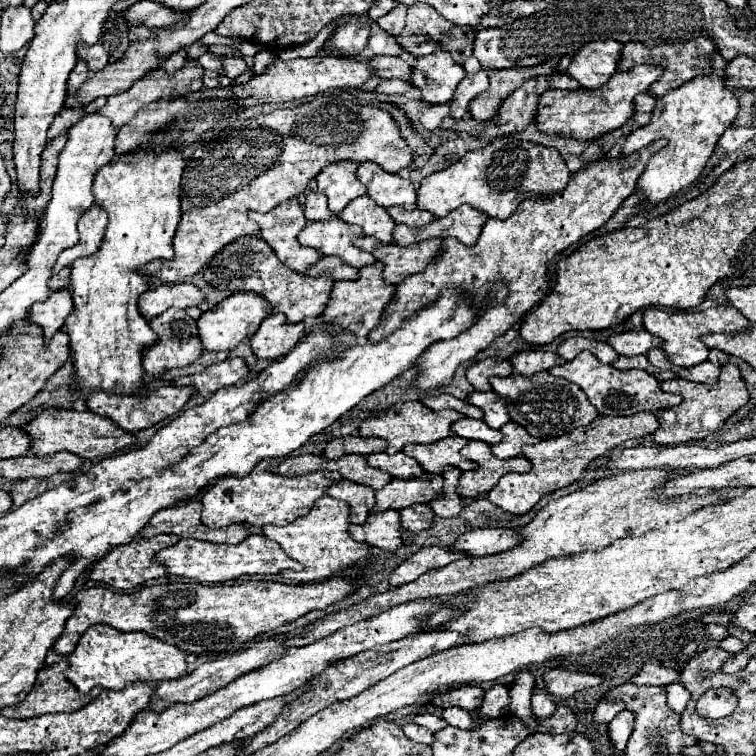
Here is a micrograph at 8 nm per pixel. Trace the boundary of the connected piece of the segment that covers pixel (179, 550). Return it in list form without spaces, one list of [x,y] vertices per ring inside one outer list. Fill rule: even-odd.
[[[251,534],[251,536],[247,536],[247,540],[243,540],[237,546],[213,544],[213,542],[185,538],[185,540],[179,540],[173,546],[163,548],[157,554],[155,560],[163,562],[169,568],[169,574],[185,576],[185,578],[189,578],[193,582],[199,582],[199,584],[225,582],[225,580],[239,578],[243,574],[279,574],[285,568],[303,570],[303,566],[299,562],[295,562],[293,558],[289,558],[277,542],[271,542],[263,534]]]

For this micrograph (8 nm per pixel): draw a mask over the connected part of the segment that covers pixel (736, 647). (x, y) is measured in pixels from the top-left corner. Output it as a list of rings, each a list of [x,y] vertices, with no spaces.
[[[727,636],[725,640],[721,640],[721,642],[719,642],[719,646],[721,646],[723,650],[731,652],[731,654],[739,654],[739,652],[743,652],[743,650],[747,648],[747,644],[745,644],[745,642],[741,642],[739,638],[733,638],[733,636]]]

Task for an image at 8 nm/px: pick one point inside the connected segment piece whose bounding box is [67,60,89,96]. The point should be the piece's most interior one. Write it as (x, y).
(80, 73)

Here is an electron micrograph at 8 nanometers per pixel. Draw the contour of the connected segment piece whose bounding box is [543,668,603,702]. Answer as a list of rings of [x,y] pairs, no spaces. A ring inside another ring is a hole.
[[[559,668],[545,670],[543,680],[545,680],[547,692],[559,702],[571,698],[577,690],[585,690],[585,688],[591,688],[591,686],[597,686],[603,682],[603,678],[595,676],[595,674],[569,672],[569,670],[559,670]]]

